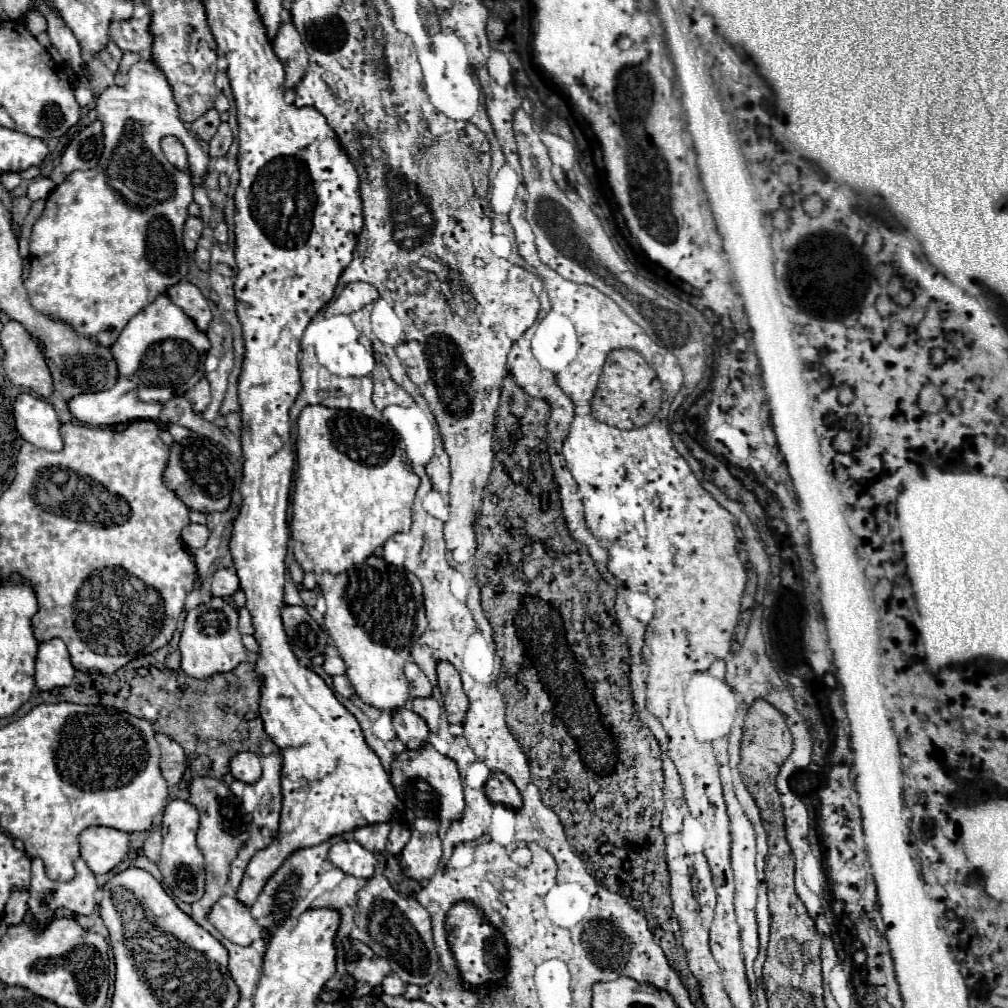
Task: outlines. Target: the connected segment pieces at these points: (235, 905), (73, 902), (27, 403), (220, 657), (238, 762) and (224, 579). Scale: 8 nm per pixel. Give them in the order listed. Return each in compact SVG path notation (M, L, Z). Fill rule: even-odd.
M222 896L210 910L208 920L222 936L238 946L250 946L262 938L262 928L250 916L250 910L232 896Z
M38 856L32 858L32 878L34 878L34 884L30 884L30 888L28 888L28 892L30 892L28 914L36 922L36 926L44 926L44 924L52 922L54 920L54 912L58 908L70 908L74 914L92 914L96 910L98 884L96 884L94 874L86 866L86 862L80 860L80 858L74 862L74 868L76 868L76 876L72 880L68 880L68 882L54 882L54 880L50 880L46 876L42 858L38 858Z
M20 394L14 402L14 420L18 434L26 442L50 452L60 452L64 448L60 420L48 402L32 394Z
M212 598L208 604L192 608L184 622L180 652L182 652L182 670L188 676L210 678L212 674L234 670L242 660L246 660L246 648L238 632L236 608L222 598Z
M240 752L232 758L230 762L230 772L236 780L246 782L246 784L254 784L256 780L260 780L262 776L262 764L260 764L260 756L254 752Z
M216 570L214 580L212 580L212 594L214 596L222 596L222 598L230 598L238 592L238 576L230 570Z

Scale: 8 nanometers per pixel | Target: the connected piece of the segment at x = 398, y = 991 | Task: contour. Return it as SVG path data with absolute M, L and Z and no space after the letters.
M390 974L384 978L382 982L382 990L390 996L402 996L406 992L406 984L396 976L396 974Z

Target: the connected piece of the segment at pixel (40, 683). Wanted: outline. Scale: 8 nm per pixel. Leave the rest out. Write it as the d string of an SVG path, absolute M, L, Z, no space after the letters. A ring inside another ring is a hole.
M58 638L42 642L36 656L36 686L40 690L54 690L68 686L74 678L66 644Z

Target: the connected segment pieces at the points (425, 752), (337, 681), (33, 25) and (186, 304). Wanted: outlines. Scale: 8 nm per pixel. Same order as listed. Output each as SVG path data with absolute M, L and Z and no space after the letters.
M424 744L418 750L404 750L402 754L398 754L392 762L390 780L396 788L398 798L408 810L414 812L416 818L438 818L442 822L452 822L462 816L464 796L456 762L436 752L430 744Z
M336 676L334 678L334 690L338 694L342 694L344 698L352 698L354 696L354 688L352 688L352 684L350 684L350 680L346 676Z
M30 12L30 14L28 14L28 24L26 24L26 28L28 28L34 36L38 36L38 34L42 34L42 32L46 30L46 20L44 20L40 14Z
M178 282L178 286L172 286L168 290L168 298L188 314L188 318L196 324L200 332L208 330L208 324L212 320L210 306L208 306L208 300L194 284Z

